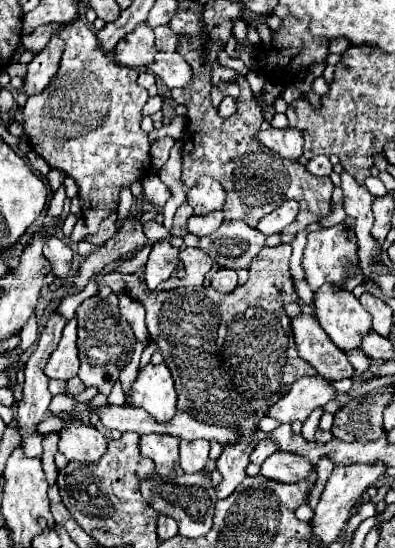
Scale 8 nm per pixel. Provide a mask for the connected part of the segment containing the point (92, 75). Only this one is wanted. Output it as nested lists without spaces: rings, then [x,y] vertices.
[[[72,23],[68,27],[64,27],[62,31],[56,33],[58,37],[64,39],[66,43],[66,49],[64,49],[64,55],[62,55],[62,61],[60,61],[60,69],[56,73],[56,77],[52,79],[52,85],[48,85],[48,89],[44,89],[44,93],[36,95],[36,97],[28,97],[26,101],[26,107],[24,107],[24,133],[28,135],[28,141],[32,143],[32,149],[50,165],[50,169],[58,169],[62,171],[66,177],[72,177],[76,187],[78,187],[78,199],[80,199],[80,205],[82,205],[82,217],[86,221],[86,227],[88,227],[88,235],[94,235],[98,231],[98,225],[104,217],[108,217],[112,211],[106,211],[108,203],[116,203],[118,201],[118,195],[120,195],[120,187],[128,187],[132,181],[136,181],[138,177],[142,179],[146,175],[146,171],[150,171],[150,145],[148,145],[148,135],[140,129],[140,121],[142,121],[142,107],[144,103],[148,101],[148,93],[146,89],[142,89],[136,79],[138,79],[138,69],[128,69],[128,67],[122,67],[122,65],[116,65],[116,61],[110,61],[100,45],[98,45],[98,39],[94,35],[94,31],[90,31],[86,27],[86,23]]]

